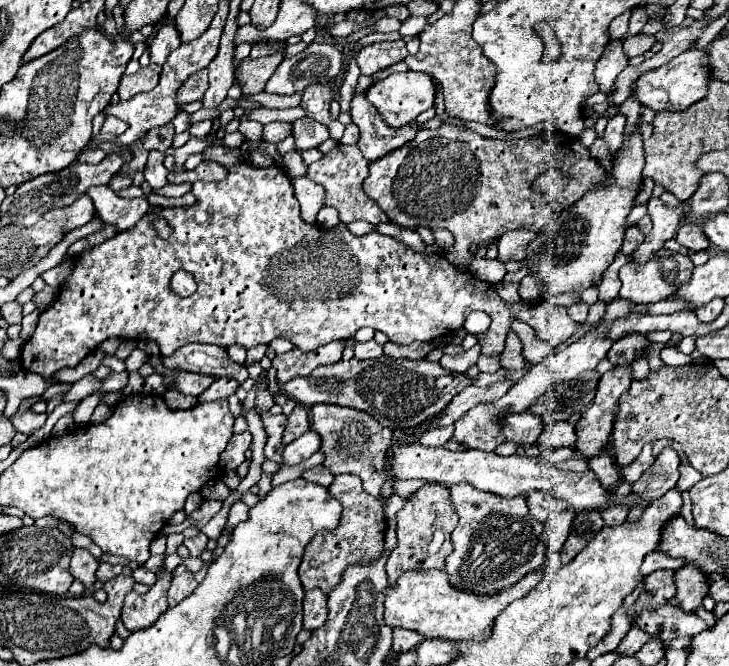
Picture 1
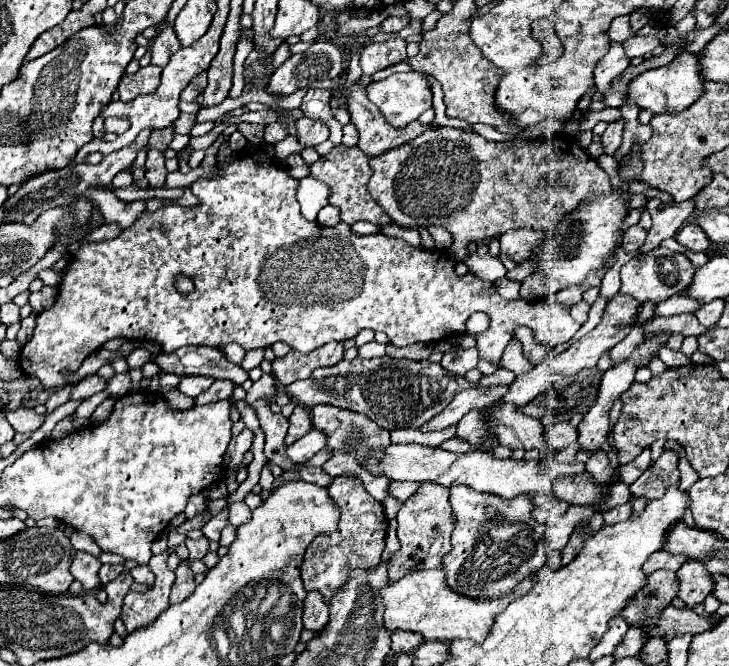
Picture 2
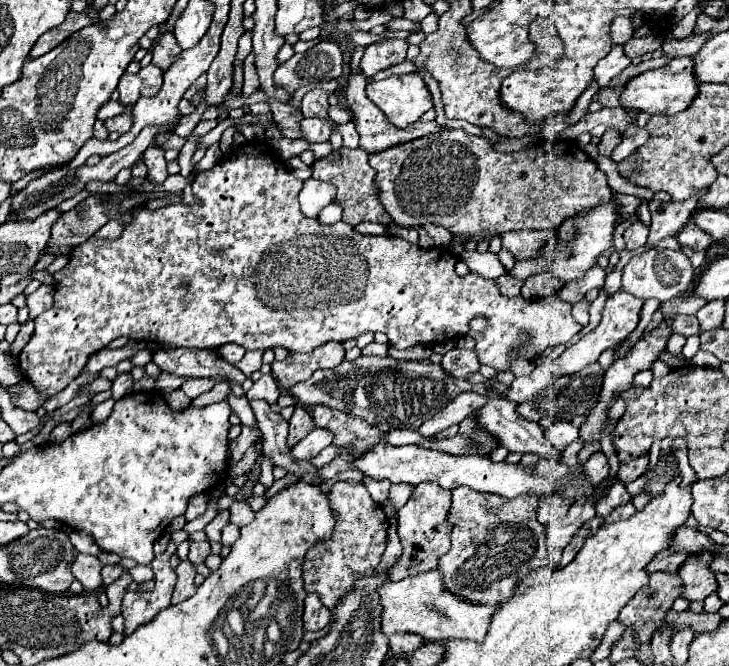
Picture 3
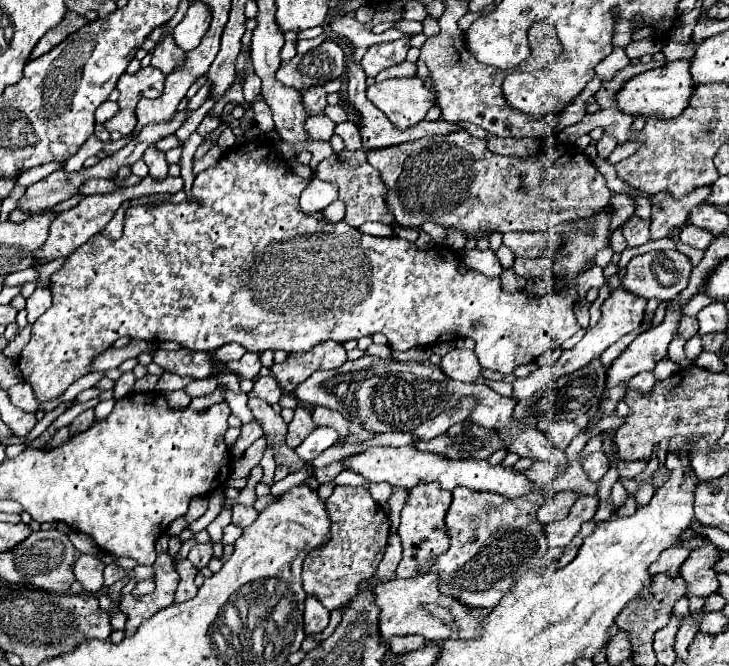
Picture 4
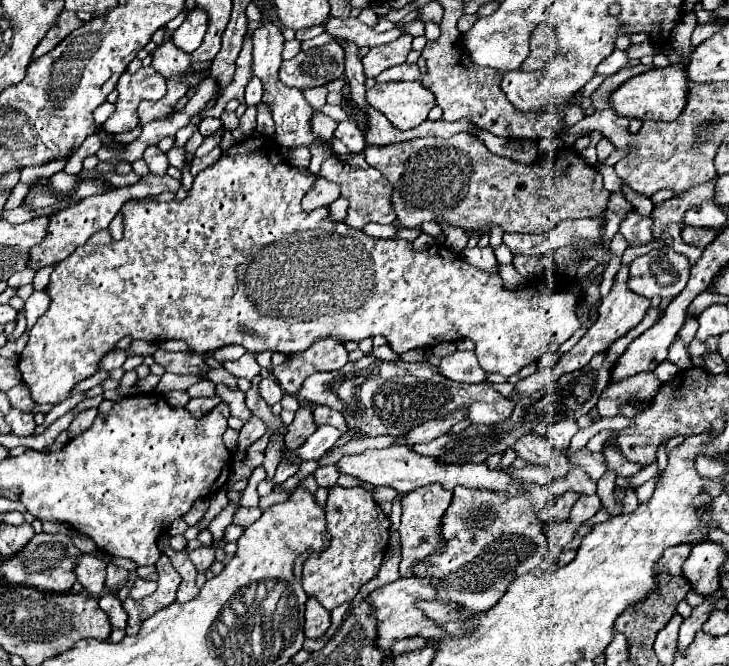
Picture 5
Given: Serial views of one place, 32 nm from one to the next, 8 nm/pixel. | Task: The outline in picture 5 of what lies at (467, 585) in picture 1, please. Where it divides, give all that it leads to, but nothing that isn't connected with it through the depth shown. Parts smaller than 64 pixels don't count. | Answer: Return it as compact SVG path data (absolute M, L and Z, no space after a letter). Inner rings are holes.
M532 484L532 492L524 492L520 496L456 486L452 504L442 518L442 536L448 544L442 554L424 560L424 564L416 568L416 576L432 576L438 590L438 600L420 602L420 610L438 624L446 624L458 618L458 606L464 616L472 616L498 604L516 576L536 570L544 562L548 540L538 512L550 502L550 498L550 490L538 484ZM442 600L448 600L448 604L442 604Z

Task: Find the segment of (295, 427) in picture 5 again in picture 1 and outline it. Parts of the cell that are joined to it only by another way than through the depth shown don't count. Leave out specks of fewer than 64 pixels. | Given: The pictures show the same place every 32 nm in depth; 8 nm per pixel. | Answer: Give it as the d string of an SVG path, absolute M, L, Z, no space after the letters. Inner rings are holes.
M298 404L292 414L288 416L288 424L284 428L284 434L282 434L282 442L284 444L290 444L292 440L300 438L304 432L310 430L310 424L308 424L308 412L302 404Z

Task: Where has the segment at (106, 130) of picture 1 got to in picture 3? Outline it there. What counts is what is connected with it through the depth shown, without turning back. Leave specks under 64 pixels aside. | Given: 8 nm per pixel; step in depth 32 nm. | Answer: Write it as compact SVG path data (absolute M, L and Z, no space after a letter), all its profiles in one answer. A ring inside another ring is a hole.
M124 114L124 116L116 116L116 118L108 118L104 122L104 126L108 132L126 132L132 126L132 120L128 114Z

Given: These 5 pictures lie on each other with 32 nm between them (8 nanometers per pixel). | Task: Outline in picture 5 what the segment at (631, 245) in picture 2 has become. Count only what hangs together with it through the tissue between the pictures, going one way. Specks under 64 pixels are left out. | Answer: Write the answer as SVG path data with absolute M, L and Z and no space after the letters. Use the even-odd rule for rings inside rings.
M634 210L620 224L620 232L624 234L624 238L628 240L630 246L638 246L638 244L646 244L652 240L650 226L652 226L652 218L644 218Z

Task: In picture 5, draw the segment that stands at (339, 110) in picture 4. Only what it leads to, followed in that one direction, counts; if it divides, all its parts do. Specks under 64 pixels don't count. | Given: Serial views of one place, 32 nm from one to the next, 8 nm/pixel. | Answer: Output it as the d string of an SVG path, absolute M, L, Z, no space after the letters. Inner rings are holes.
M325 104L324 106L322 106L322 108L320 108L320 112L327 114L337 123L340 123L347 118L347 114L342 108L342 106L333 106L330 104Z

